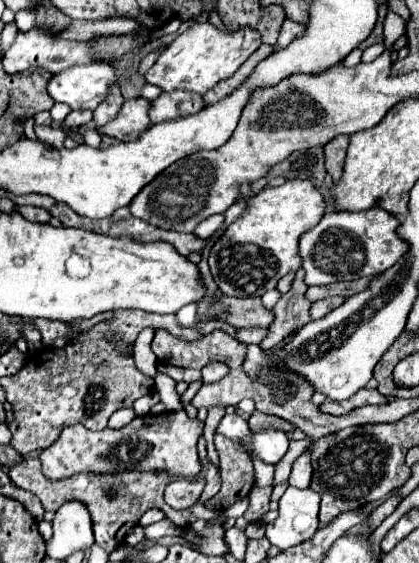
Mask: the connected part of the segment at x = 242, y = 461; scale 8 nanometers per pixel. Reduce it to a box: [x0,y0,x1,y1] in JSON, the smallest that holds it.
[205,435,255,511]

